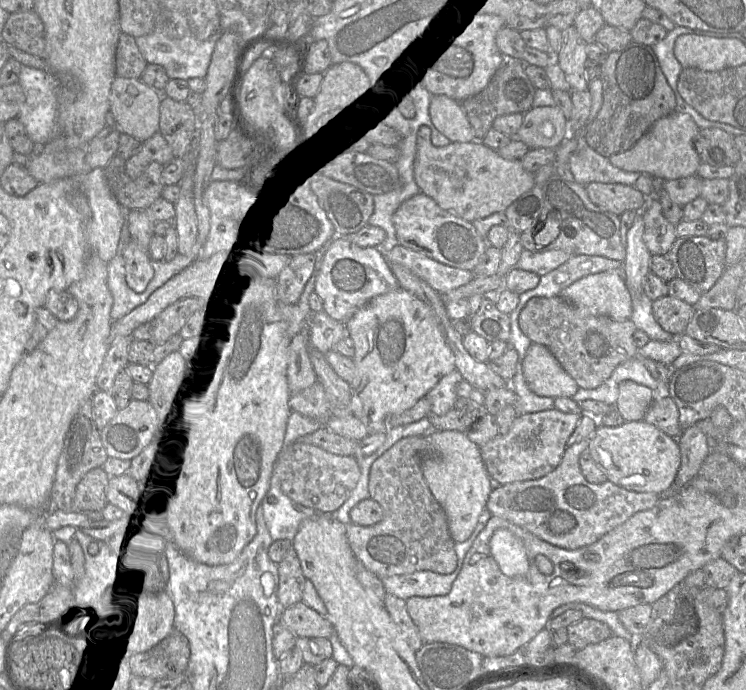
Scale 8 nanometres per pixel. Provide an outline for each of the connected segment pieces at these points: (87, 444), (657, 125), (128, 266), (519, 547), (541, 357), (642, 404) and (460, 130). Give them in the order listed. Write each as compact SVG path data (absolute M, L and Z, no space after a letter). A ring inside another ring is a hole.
M89 399L76 413L66 433L47 509L77 511L74 509L74 497L78 483L90 470L103 467L107 458L108 455L102 445L99 430L93 418L92 399Z
M673 112L658 119L630 149L609 157L613 166L628 172L648 174L652 178L674 180L695 175L701 164L694 141L700 128L687 113Z
M131 240L123 249L126 282L136 293L142 293L154 277L154 262L147 251Z
M506 528L497 529L490 539L490 550L500 570L511 578L522 578L529 570L523 541Z
M532 342L524 357L522 370L528 388L538 396L572 398L579 389L576 381L541 344Z
M624 380L618 386L618 398L615 409L626 422L640 421L656 398L650 388L631 380Z
M431 93L428 111L437 130L451 142L475 140L473 127L461 105L461 101L441 93Z

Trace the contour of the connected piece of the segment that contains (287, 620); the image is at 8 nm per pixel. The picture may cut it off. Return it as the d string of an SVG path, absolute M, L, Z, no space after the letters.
M299 602L282 609L278 621L297 637L327 638L334 633L330 621L315 610Z

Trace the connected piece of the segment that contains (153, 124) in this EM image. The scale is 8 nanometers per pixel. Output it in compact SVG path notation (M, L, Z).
M115 76L109 93L109 112L120 133L128 134L141 143L159 131L160 102L163 95L144 84L140 79Z

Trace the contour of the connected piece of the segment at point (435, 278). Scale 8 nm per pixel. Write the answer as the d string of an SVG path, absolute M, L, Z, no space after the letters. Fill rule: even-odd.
M397 245L384 254L388 263L400 264L444 295L474 279L472 271L455 268Z

